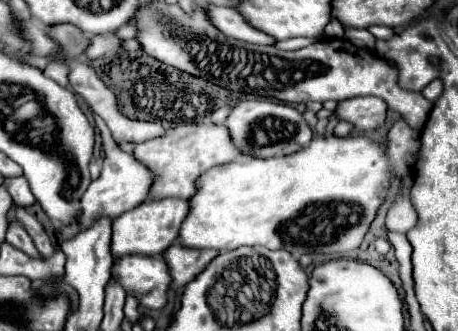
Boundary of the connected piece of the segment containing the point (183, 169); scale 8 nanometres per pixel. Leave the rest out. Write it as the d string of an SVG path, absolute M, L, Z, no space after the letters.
M183 123L163 137L155 137L151 141L135 145L135 157L157 175L151 189L151 199L191 199L197 193L197 179L207 169L235 161L239 155L241 153L239 149L235 149L231 135L227 133L227 127L215 123Z

